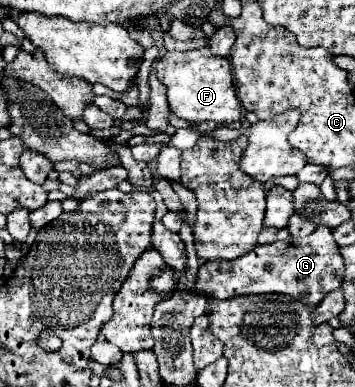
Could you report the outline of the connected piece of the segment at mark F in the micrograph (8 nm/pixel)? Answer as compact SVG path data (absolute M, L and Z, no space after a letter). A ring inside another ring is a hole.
M208 47L192 51L166 51L154 61L154 71L158 81L166 87L170 111L180 119L192 123L234 123L240 119L240 101L234 91L232 67L226 57L212 55Z

